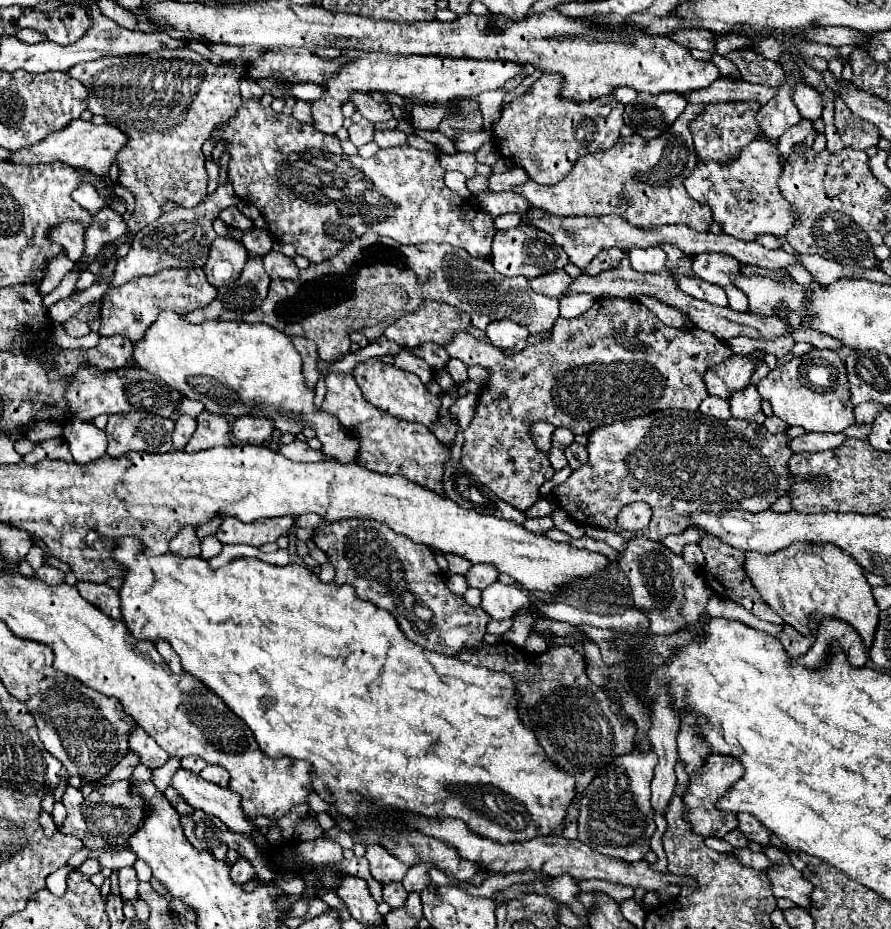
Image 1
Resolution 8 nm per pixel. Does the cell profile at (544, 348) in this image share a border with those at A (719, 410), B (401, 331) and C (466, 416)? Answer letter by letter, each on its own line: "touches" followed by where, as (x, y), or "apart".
A: touches (702, 400)
B: touches (455, 335)
C: touches (474, 413)

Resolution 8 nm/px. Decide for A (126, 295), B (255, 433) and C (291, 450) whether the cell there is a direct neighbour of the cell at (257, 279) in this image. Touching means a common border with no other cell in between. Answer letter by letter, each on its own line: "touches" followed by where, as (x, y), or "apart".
A: touches (203, 306)
B: apart
C: apart

